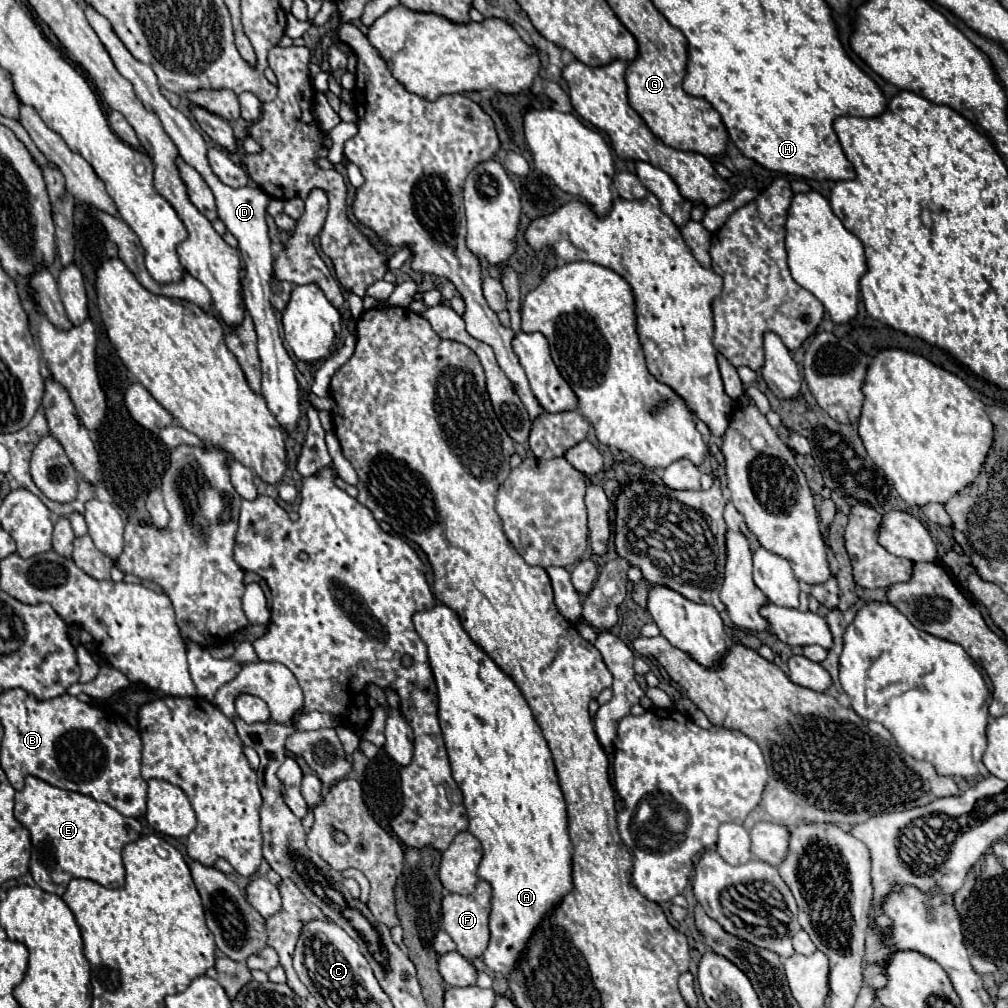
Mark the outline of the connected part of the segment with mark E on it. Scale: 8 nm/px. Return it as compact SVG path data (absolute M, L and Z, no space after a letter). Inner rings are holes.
M33 775L25 777L25 787L15 795L15 817L29 829L31 833L31 863L29 871L35 883L55 895L63 895L71 879L91 879L103 887L117 889L125 885L125 867L121 859L121 851L127 843L137 841L141 837L141 823L133 817L123 817L115 809L111 809L105 803L95 801L93 797L81 795L81 793L71 793L63 791L59 787L53 787Z

